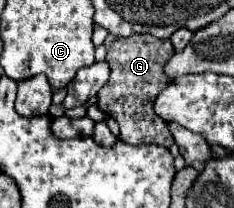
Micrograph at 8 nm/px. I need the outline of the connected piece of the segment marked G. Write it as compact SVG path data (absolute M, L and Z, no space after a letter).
M109 34L105 38L107 64L111 68L111 78L103 90L97 94L97 106L109 118L113 118L121 128L121 140L125 144L159 144L169 148L173 136L169 124L155 114L153 104L161 90L171 84L171 78L165 74L165 64L173 56L173 44L169 40L159 40L151 34L135 34L129 38L119 38Z

